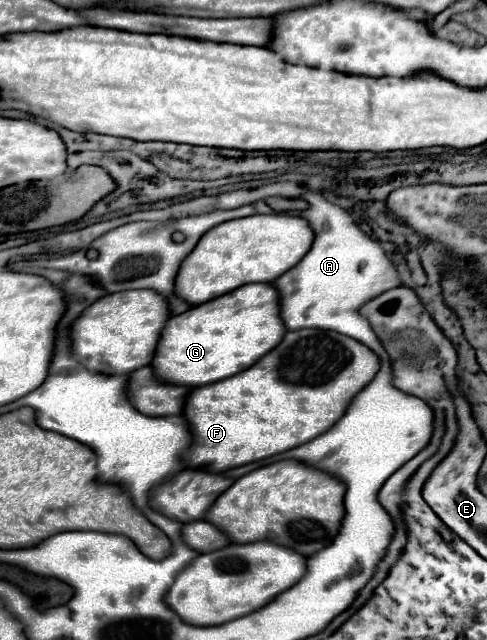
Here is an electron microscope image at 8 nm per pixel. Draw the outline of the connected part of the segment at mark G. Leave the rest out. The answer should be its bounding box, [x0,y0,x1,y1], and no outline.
[152,284,286,386]

